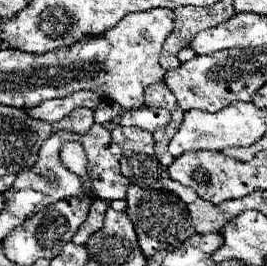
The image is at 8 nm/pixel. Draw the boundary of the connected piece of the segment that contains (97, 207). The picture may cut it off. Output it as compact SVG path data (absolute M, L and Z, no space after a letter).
M94 200L94 202L90 204L90 210L88 210L88 218L86 218L86 222L78 228L78 232L74 234L72 242L86 244L88 238L90 238L90 234L102 228L106 210L108 210L108 202L104 202L104 200Z

